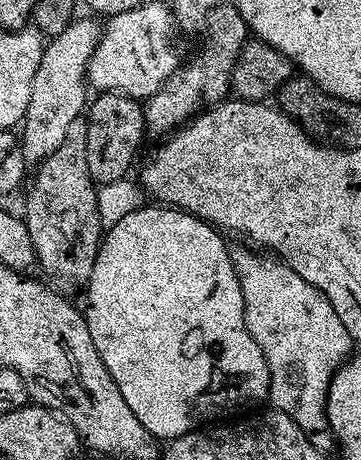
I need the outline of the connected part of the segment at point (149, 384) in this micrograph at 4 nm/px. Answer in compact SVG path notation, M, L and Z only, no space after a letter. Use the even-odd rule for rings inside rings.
M147 203L142 209L125 215L125 219L113 223L113 227L104 232L99 242L97 259L93 263L91 278L87 281L85 290L85 298L87 297L85 316L89 335L93 335L93 347L97 347L113 383L117 383L117 391L121 391L125 403L129 403L129 411L133 411L133 415L141 419L141 427L145 427L145 431L152 433L156 439L185 435L192 429L210 422L207 421L210 417L215 417L226 409L243 409L246 405L257 404L258 401L266 402L271 391L271 372L261 347L257 347L253 335L249 335L247 330L241 283L239 276L235 274L235 264L231 262L232 250L227 249L223 237L224 234L210 221L203 221L183 209L164 207L159 203Z

